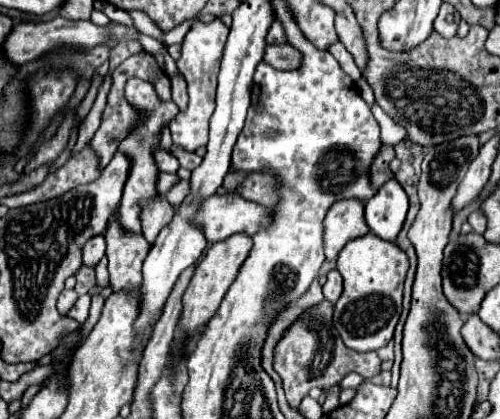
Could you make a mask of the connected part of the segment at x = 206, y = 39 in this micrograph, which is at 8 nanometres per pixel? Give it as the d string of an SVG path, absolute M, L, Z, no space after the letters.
M215 17L211 23L195 21L189 33L185 35L181 43L181 57L177 61L179 71L183 73L187 81L187 93L189 93L189 105L187 111L181 111L171 123L169 131L173 137L173 143L183 147L185 151L195 151L201 145L207 145L207 133L209 133L209 117L215 109L215 87L217 87L217 73L219 73L219 61L223 57L223 47L227 41L229 29L223 25L219 17Z

